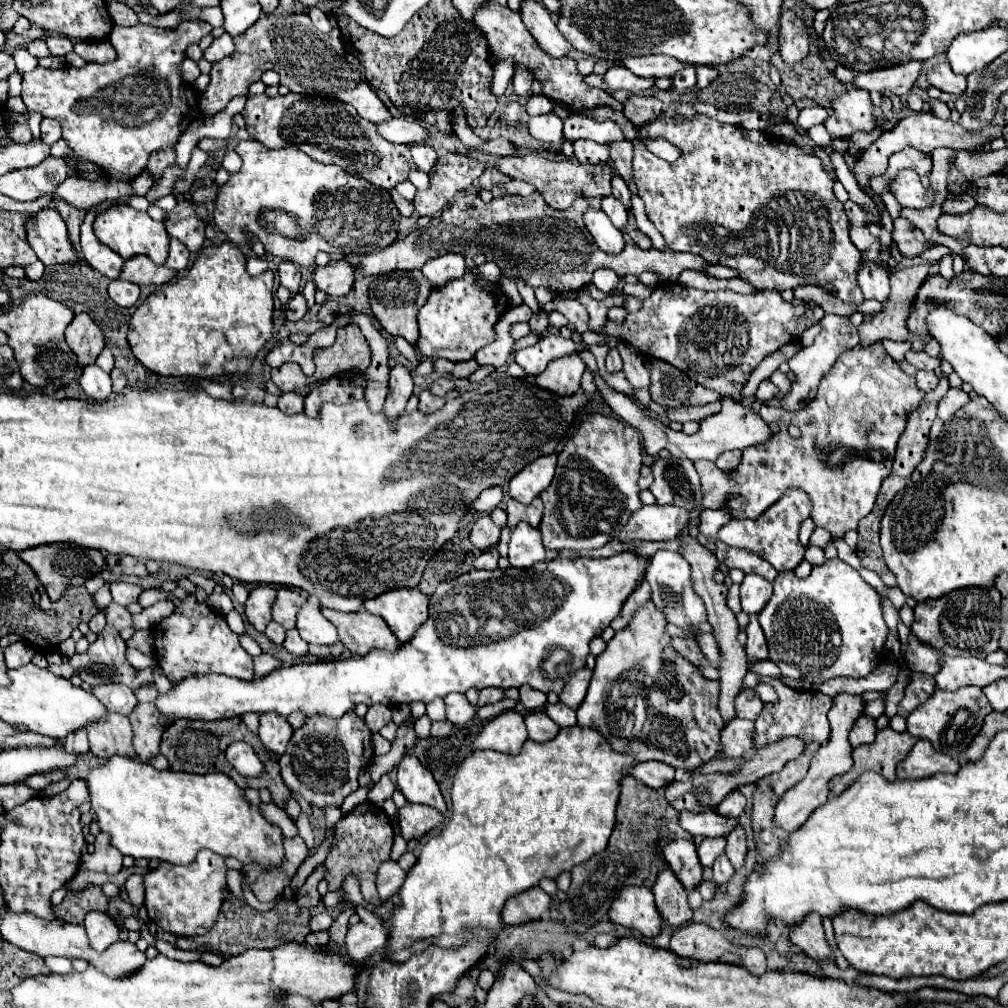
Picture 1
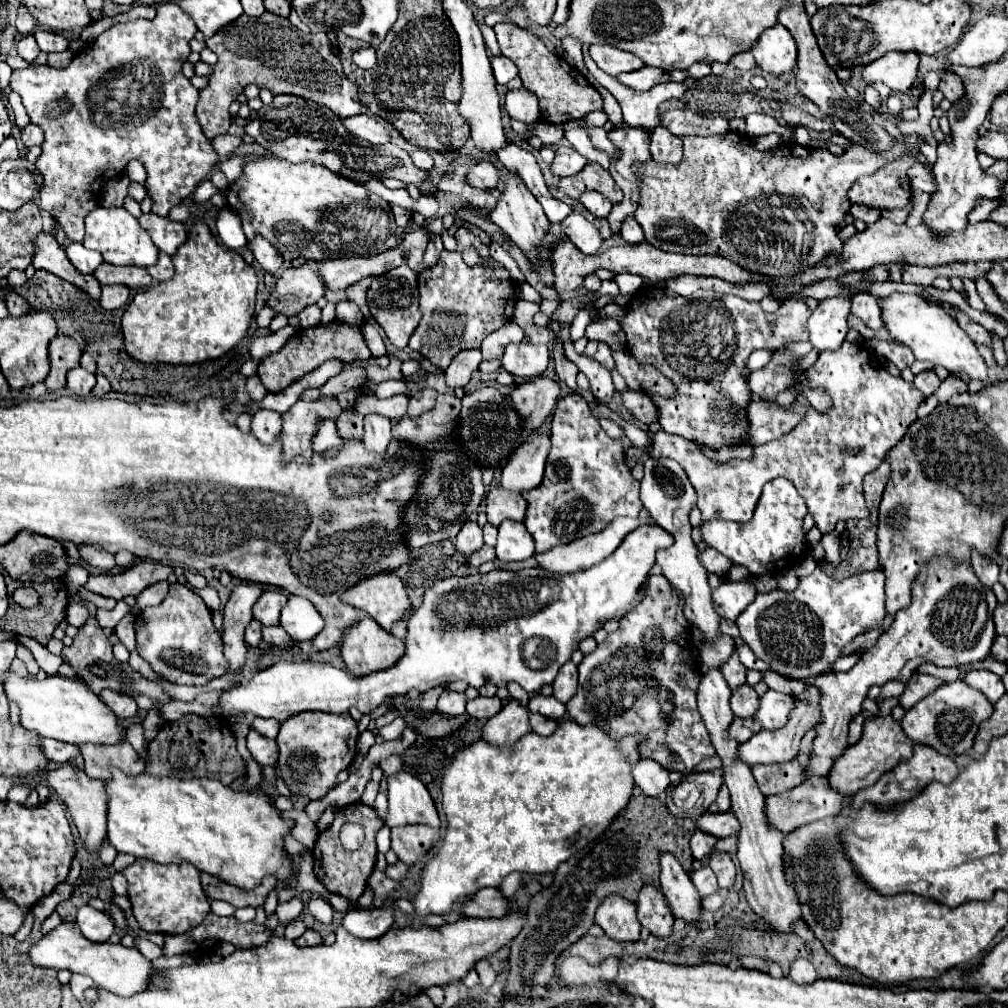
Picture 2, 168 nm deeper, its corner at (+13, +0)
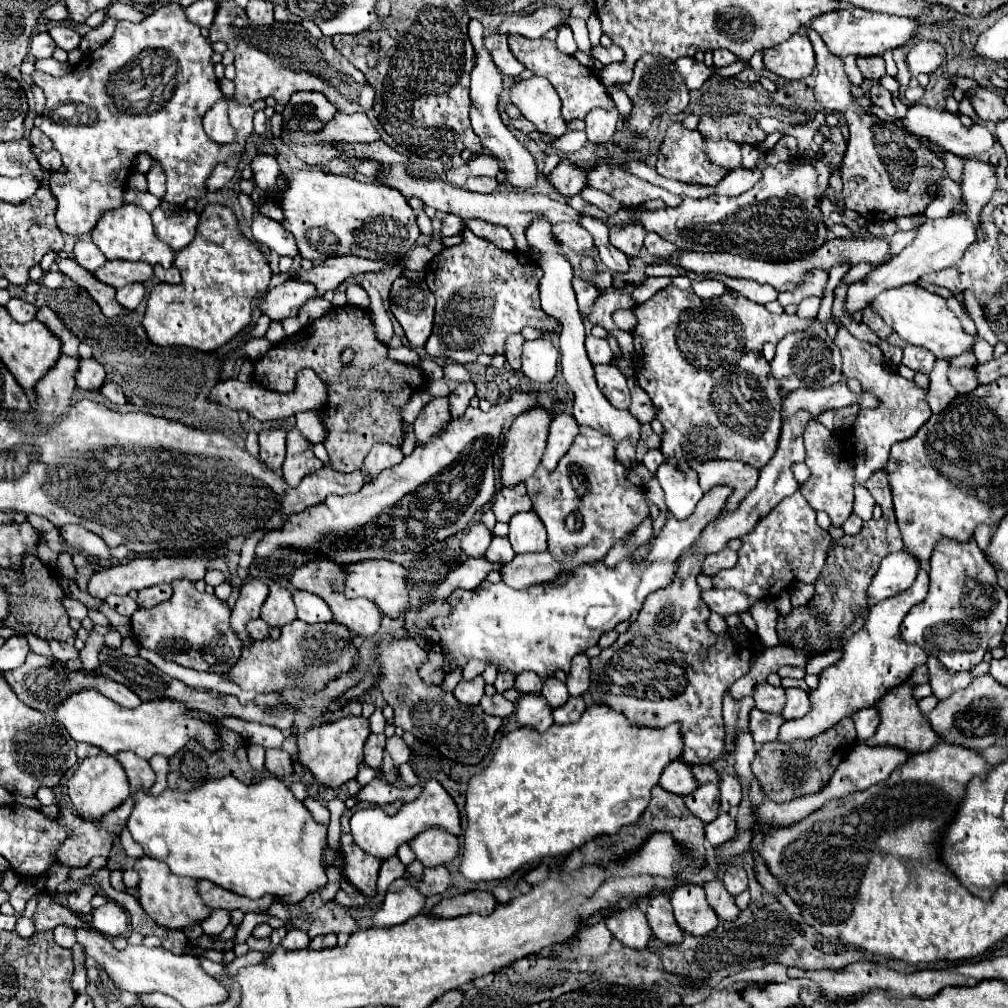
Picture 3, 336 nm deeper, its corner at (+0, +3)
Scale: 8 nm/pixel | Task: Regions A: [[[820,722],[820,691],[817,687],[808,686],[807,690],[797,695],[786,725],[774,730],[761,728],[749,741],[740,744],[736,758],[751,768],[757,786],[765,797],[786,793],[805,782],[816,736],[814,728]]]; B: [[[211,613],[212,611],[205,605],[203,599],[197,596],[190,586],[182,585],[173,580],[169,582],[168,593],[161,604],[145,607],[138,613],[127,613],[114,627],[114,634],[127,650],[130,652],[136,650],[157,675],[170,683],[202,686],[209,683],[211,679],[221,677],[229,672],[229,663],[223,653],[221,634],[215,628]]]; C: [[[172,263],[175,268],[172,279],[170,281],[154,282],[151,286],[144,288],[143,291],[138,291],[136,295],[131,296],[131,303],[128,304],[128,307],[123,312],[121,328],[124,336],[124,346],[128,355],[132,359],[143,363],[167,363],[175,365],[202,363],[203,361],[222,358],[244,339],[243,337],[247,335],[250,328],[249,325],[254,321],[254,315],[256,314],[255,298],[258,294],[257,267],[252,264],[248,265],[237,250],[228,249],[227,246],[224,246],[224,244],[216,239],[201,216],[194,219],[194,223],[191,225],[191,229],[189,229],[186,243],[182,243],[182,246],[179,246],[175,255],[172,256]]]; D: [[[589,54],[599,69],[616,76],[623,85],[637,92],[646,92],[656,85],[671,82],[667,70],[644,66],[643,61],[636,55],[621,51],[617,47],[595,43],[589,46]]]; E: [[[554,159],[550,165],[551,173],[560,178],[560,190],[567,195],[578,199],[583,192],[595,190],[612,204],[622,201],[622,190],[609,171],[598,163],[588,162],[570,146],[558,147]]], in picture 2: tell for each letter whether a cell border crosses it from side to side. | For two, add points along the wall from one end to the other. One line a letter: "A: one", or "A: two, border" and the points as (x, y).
A: two, border (813, 730), (810, 729), (800, 739), (797, 753), (790, 760), (758, 763), (750, 767)
B: two, border (136, 613), (133, 621), (136, 649)
C: one
D: two, border (643, 66), (637, 70), (620, 72), (616, 76)
E: two, border (587, 161), (574, 174), (560, 178)

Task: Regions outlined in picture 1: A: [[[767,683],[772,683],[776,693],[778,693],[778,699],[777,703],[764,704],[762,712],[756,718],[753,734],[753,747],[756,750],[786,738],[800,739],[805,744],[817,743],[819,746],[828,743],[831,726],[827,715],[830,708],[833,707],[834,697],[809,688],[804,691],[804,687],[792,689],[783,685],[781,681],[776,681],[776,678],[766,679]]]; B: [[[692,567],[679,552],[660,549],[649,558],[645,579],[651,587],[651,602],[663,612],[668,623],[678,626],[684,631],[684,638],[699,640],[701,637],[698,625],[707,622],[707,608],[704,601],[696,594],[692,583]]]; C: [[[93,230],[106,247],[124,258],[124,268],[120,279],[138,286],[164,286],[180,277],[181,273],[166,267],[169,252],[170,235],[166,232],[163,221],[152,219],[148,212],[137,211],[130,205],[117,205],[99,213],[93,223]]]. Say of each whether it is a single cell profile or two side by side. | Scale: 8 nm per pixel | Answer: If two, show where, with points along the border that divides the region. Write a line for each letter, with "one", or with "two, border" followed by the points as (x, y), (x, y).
A: one
B: one
C: two, border (125, 260), (137, 254), (145, 254), (157, 264), (164, 264)

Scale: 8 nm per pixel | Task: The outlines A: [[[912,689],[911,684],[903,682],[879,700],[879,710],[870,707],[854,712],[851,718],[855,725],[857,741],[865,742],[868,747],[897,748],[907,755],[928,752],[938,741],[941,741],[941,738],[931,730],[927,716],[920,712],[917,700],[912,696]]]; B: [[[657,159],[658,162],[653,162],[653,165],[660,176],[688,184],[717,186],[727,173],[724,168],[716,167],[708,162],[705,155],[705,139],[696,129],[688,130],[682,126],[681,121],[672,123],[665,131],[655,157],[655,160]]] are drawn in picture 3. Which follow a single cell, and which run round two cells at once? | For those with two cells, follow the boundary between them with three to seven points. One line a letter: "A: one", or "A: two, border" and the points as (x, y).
A: two, border (879, 710), (877, 727), (873, 734), (864, 741)
B: one

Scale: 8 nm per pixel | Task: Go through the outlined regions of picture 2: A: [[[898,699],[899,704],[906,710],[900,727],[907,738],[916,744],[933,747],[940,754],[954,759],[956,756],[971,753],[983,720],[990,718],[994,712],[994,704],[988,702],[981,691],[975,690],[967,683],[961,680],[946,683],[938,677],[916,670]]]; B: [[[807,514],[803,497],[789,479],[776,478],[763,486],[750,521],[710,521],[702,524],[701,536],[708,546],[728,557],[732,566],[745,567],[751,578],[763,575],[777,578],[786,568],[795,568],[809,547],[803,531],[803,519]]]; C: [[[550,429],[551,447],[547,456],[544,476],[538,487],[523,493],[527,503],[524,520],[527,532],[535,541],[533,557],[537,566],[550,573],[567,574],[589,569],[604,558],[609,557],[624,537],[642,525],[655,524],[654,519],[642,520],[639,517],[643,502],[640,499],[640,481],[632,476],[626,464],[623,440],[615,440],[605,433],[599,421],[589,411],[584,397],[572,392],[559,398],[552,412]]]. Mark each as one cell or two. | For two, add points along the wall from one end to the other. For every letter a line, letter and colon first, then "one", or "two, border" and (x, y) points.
A: two, border (946, 684), (926, 694), (906, 710)
B: one
C: two, border (638, 516), (615, 516), (597, 532), (559, 543), (544, 552), (535, 552)

